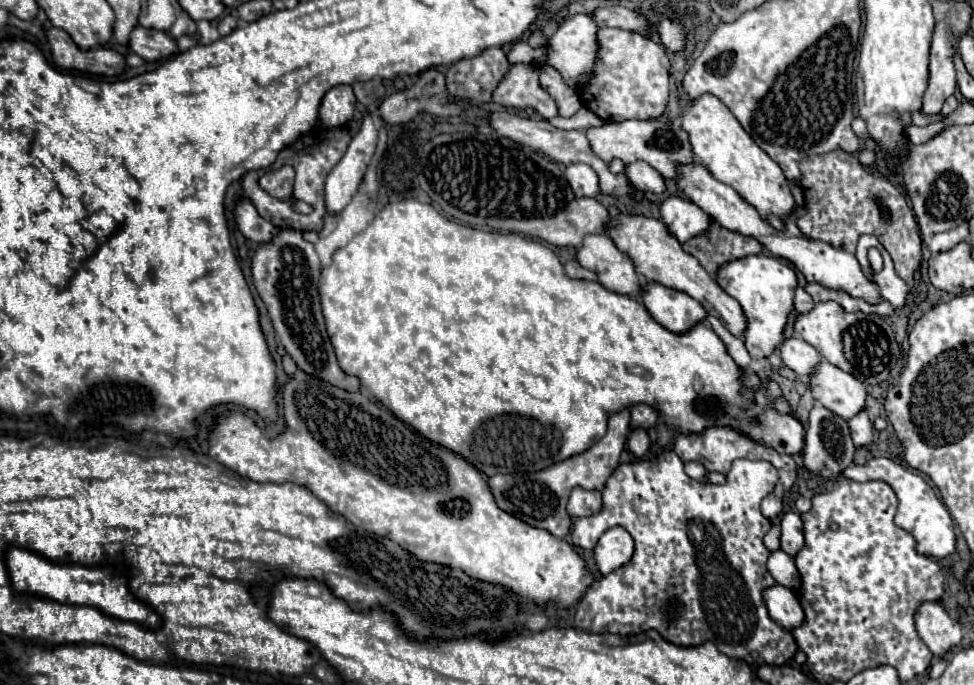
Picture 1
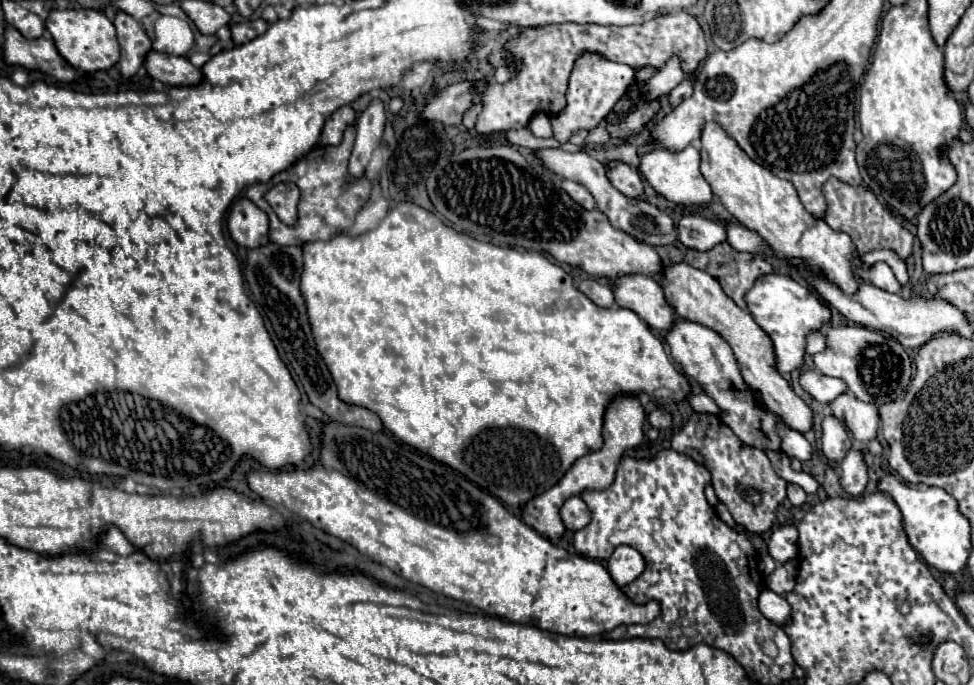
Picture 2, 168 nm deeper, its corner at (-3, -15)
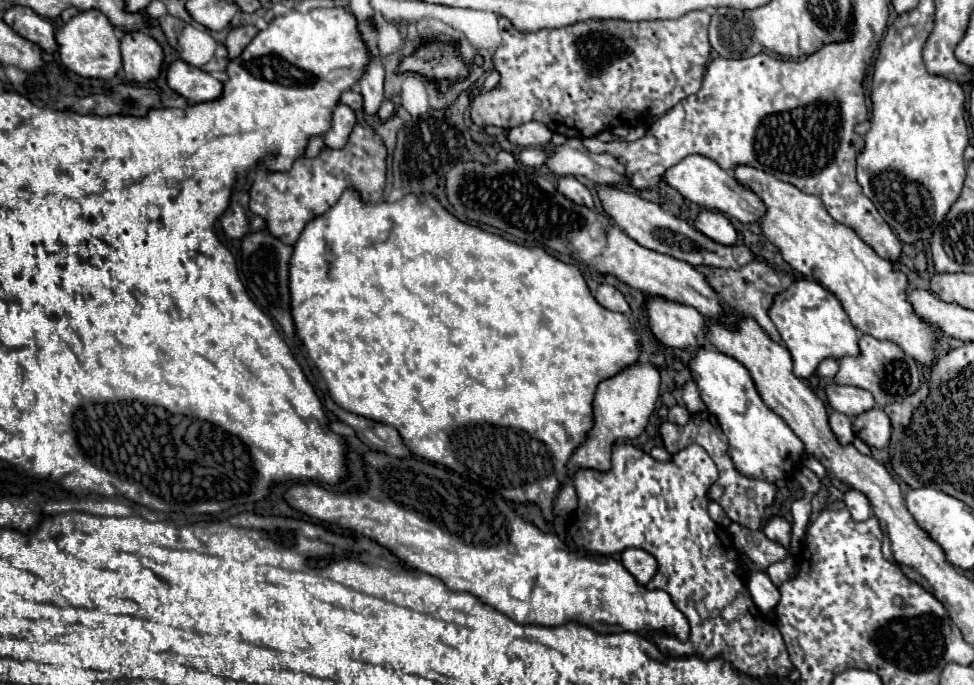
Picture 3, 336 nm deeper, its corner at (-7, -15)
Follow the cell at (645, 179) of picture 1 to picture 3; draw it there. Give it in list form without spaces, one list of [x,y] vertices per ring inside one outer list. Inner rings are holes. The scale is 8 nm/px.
[[[569,138],[565,144],[545,144],[543,146],[545,150],[553,150],[553,156],[547,160],[547,168],[559,176],[567,176],[567,174],[573,174],[573,176],[583,176],[587,178],[589,182],[595,182],[595,184],[621,184],[625,180],[625,166],[613,156],[613,154],[593,154],[589,152],[579,138]]]

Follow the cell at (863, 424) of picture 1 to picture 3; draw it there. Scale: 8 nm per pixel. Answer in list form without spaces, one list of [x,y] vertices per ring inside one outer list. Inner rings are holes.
[[[849,488],[845,492],[845,504],[847,504],[847,508],[855,520],[867,520],[873,514],[869,498],[855,488]]]

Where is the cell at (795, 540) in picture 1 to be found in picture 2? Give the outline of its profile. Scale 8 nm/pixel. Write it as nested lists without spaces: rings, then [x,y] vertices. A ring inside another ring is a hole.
[[[779,526],[777,530],[771,532],[769,536],[769,556],[783,564],[797,554],[797,528],[795,526]]]

